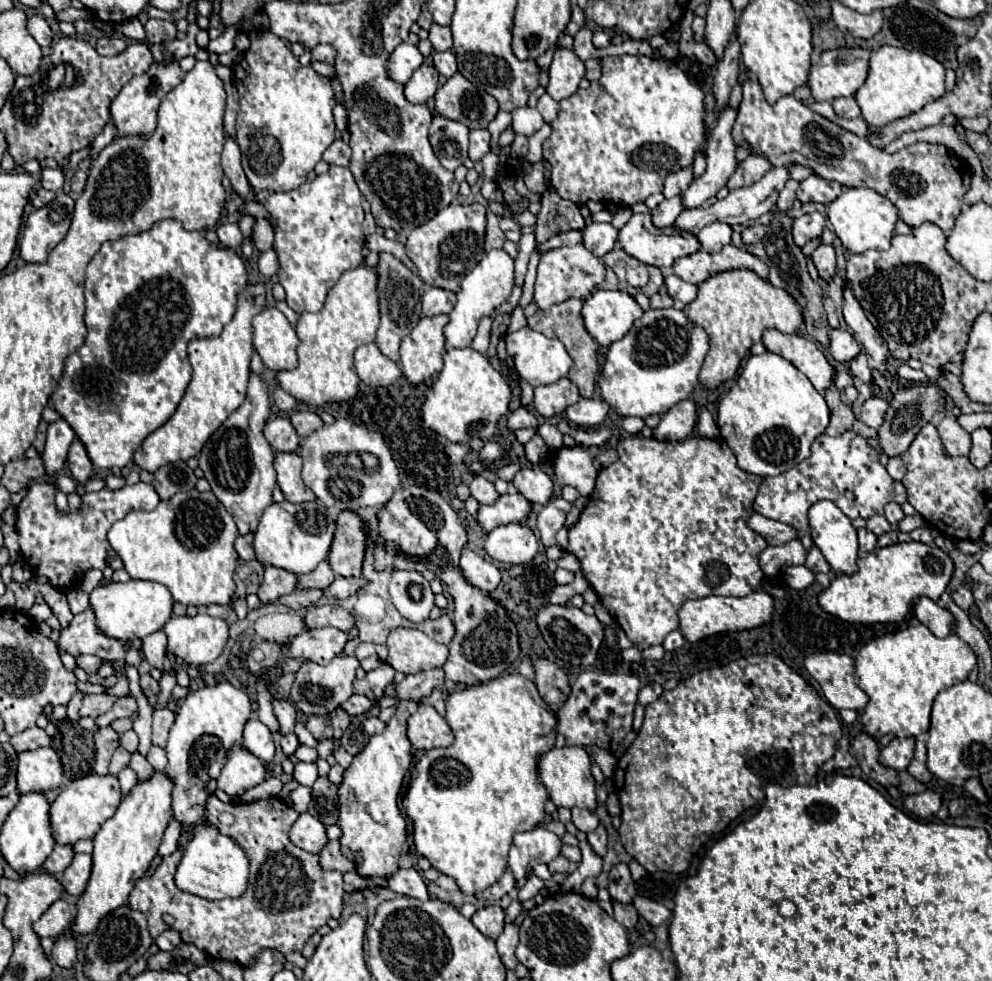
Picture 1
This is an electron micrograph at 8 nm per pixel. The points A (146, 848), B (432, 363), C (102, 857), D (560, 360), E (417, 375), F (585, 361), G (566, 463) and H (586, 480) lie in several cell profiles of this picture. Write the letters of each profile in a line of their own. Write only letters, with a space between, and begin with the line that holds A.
A C
B E
D
F
G H

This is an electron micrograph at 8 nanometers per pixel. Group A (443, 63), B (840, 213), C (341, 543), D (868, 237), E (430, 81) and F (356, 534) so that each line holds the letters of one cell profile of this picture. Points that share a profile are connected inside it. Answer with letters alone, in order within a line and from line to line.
A
B D
C F
E

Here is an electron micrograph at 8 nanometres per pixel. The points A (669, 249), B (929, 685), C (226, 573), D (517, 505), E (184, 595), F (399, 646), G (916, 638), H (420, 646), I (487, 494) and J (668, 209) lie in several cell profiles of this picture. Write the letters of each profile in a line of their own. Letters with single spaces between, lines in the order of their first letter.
A
B G
C E
D
F H
I
J

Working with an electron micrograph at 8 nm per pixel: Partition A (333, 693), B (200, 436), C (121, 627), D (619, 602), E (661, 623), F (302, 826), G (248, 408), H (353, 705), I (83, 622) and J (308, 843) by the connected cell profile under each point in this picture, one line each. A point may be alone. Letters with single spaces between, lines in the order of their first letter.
A
B
C
D E
F J
G
H
I

